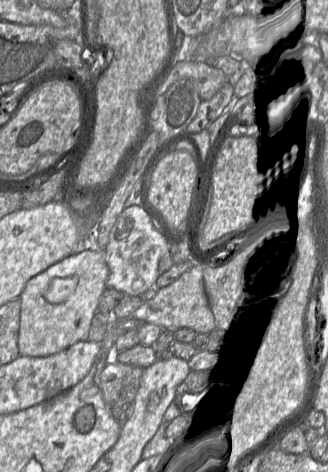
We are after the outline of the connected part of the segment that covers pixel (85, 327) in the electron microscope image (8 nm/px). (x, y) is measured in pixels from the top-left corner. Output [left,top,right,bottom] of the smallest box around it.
[18,232,109,357]

